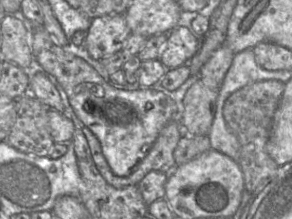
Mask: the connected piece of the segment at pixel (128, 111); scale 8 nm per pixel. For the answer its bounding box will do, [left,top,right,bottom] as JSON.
[27,23,178,176]

